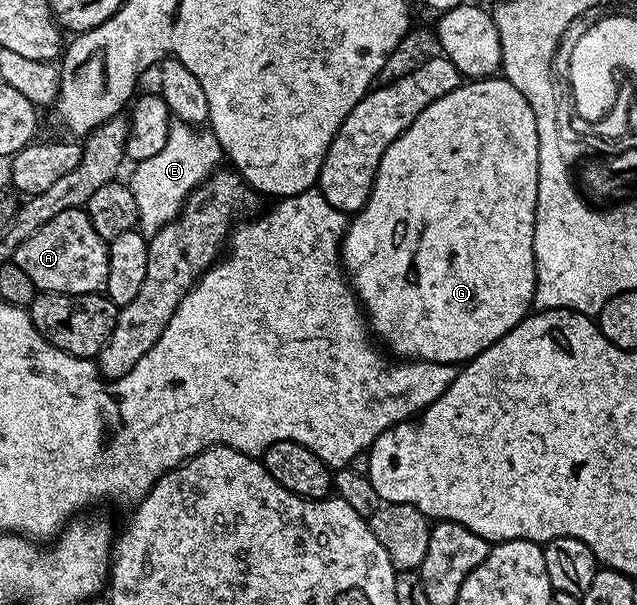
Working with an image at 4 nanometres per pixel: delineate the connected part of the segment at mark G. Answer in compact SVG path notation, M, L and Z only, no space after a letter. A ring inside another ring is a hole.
M504 77L475 79L462 82L461 86L457 87L451 93L439 97L439 101L431 101L431 105L427 105L427 109L423 109L423 113L419 113L419 117L415 117L415 121L411 126L409 126L398 139L391 141L391 145L387 145L387 153L383 153L383 161L379 161L379 169L377 170L377 176L373 182L373 188L369 194L369 199L363 205L363 209L356 212L356 214L348 220L345 228L345 235L341 239L341 265L345 269L349 286L353 288L357 301L361 304L364 310L372 334L376 336L382 344L385 342L386 345L384 344L384 346L388 348L396 358L402 361L464 365L479 353L483 353L483 349L495 345L495 341L499 341L499 337L503 337L508 331L515 329L515 325L522 323L525 320L526 315L530 314L531 308L533 307L535 285L537 284L537 266L535 265L535 209L537 208L538 193L539 129L535 129L535 113L531 113L531 105L527 101L527 97L523 97L523 93L519 93L519 89L515 89L515 85L511 85Z

